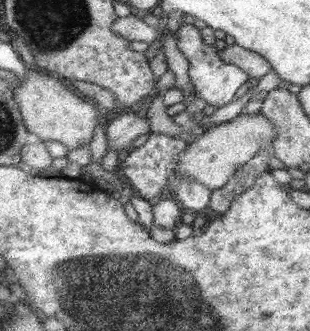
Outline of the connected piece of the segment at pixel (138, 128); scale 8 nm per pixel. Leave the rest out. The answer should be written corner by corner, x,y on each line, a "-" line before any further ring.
138,110
118,115
107,125
108,148
129,151
132,141
146,133
151,134
149,116
142,116

